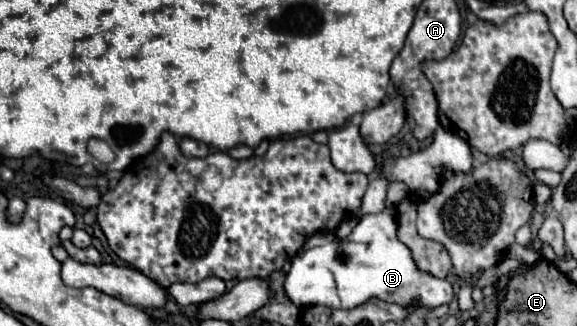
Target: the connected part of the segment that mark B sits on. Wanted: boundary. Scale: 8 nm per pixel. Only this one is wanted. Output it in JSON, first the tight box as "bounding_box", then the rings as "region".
{"bounding_box":[283,209,455,309],"region":[[[385,209],[377,215],[363,215],[349,237],[337,239],[333,233],[315,233],[305,247],[297,251],[291,269],[285,275],[283,289],[291,303],[299,309],[311,305],[327,305],[335,309],[351,309],[371,297],[409,307],[415,299],[433,309],[455,299],[453,285],[447,279],[435,279],[417,271],[411,251],[397,239],[397,225],[393,227],[395,211]]]}

